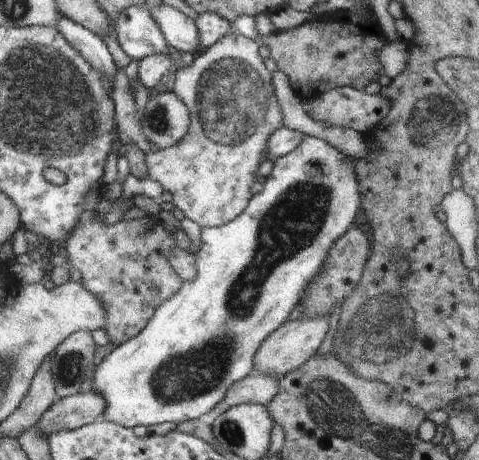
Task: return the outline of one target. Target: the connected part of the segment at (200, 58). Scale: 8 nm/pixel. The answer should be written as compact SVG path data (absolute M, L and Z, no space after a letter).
M228 32L220 40L195 55L191 66L184 65L172 72L170 88L188 107L191 118L190 128L177 144L158 152L150 150L150 141L141 127L140 114L129 87L125 67L117 67L111 97L115 104L115 128L122 145L134 145L145 154L147 178L155 180L163 190L172 194L172 205L177 206L186 219L197 222L201 227L219 227L240 216L253 197L250 186L256 181L256 170L260 163L269 158L268 137L280 127L284 127L282 111L272 85L270 71L258 53L258 42L241 35Z

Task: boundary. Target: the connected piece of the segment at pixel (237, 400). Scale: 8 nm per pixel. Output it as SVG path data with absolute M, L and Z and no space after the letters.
M252 372L242 380L234 383L226 391L224 398L215 406L216 410L222 414L229 408L244 403L258 403L266 406L278 392L279 380Z

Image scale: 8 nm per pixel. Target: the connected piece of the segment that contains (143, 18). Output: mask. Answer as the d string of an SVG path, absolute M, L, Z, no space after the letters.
M130 7L118 15L114 32L122 50L140 62L153 54L168 53L168 43L148 7Z

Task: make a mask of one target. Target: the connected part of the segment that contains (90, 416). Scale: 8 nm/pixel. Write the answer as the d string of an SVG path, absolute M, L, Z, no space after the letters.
M94 391L79 392L56 401L38 419L37 428L48 439L54 433L77 429L102 416L105 400Z

